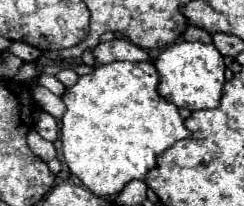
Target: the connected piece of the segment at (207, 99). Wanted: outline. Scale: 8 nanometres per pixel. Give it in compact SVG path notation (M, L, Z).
M186 40L174 42L158 54L158 58L154 60L154 66L160 76L158 92L166 102L188 110L216 108L220 104L222 86L226 82L224 78L226 66L222 62L222 54L216 50L214 44L186 42Z

